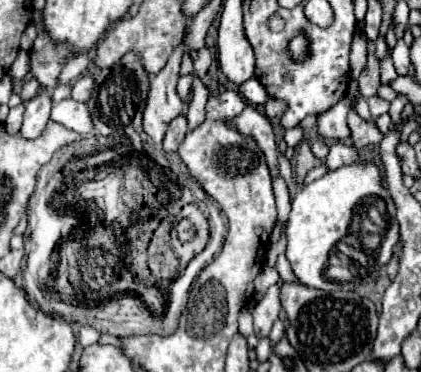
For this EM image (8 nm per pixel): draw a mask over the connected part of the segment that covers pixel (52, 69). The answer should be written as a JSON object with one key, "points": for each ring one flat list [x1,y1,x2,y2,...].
{"points":[[39,32,39,36,35,38,35,44,29,50,29,60,31,60,29,74,41,86,53,90,57,84,57,76,69,56,71,52,65,46,53,44,45,32]]}

